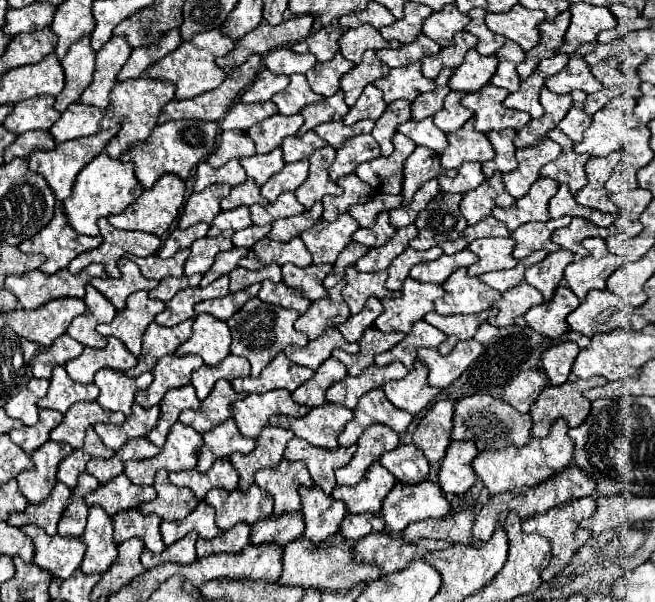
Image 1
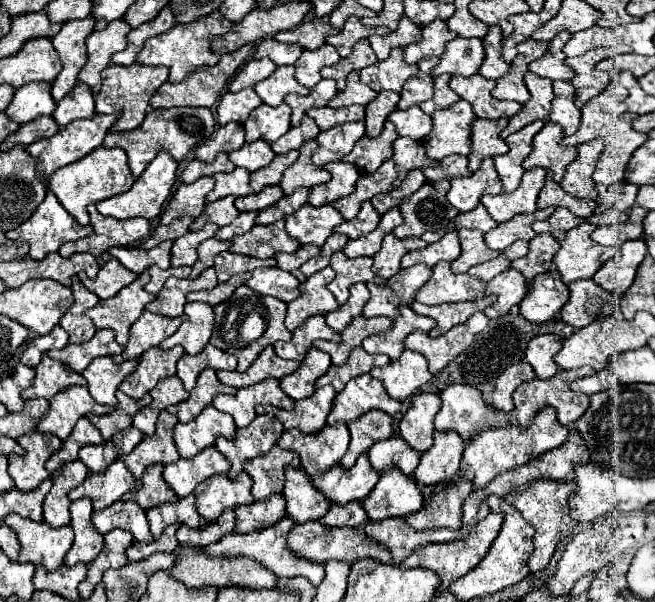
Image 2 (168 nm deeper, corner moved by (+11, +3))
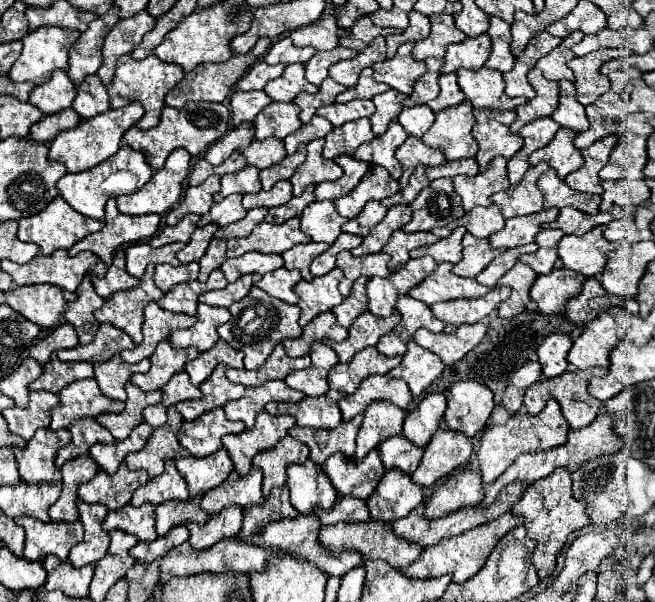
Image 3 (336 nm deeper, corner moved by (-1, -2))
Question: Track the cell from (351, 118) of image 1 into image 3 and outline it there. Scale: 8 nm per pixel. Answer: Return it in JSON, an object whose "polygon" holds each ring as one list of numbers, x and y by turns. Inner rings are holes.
{"polygon":[[364,69,360,73,360,79,358,79,358,85,352,87,352,89,346,89,344,93,340,93,336,97,338,103,348,103,348,101,354,101,354,99,374,99,376,95,384,93,388,89,388,85,384,83,376,83,372,79,372,69]]}

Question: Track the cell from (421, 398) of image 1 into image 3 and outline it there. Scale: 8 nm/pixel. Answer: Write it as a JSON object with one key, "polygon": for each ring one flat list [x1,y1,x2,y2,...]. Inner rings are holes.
{"polygon":[[410,341,402,363,398,367,394,367,388,373,388,377,404,379,408,383,412,395,420,397,428,389,428,385,442,375,442,371,444,371,444,365,442,365,440,357,436,357,428,349]]}

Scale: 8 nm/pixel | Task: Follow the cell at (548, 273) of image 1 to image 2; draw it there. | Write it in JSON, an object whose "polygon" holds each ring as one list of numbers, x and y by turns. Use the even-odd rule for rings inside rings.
{"polygon":[[548,232,544,234,536,234,530,242,530,252,524,258,518,258,512,262,512,266,516,270,520,270,524,274,524,278,530,282,534,276,544,274,546,270,550,270,550,262,554,258,554,254,558,252,560,244,554,236,550,236]]}

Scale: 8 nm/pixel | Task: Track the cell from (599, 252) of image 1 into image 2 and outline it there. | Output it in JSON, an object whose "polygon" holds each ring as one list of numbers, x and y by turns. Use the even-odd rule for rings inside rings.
{"polygon":[[582,222,582,226,572,228,566,238,560,240,560,250,554,256,554,264,558,266,564,284,592,278,604,262,608,262,612,256,616,256,616,252,620,252,620,248,616,246,600,246,592,242,590,234,594,230,594,224]]}

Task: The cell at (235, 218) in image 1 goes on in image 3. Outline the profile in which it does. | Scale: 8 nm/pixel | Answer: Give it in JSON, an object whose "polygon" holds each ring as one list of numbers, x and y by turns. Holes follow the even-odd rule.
{"polygon":[[230,195,226,199,222,199,220,203,212,205,208,215,204,215,200,219,200,227,208,225,208,223,216,223,220,227,226,227,234,221,240,221,244,215,246,215,246,209,242,207,242,195]]}

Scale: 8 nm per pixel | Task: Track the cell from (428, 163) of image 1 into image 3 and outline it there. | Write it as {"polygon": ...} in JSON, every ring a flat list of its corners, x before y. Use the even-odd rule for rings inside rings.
{"polygon":[[408,137,396,151,396,159,402,165,402,177,400,177,400,187,406,189,410,175,414,173,416,165,426,165,426,167,440,167,446,163,444,155,438,149,432,149,422,143,418,137]]}

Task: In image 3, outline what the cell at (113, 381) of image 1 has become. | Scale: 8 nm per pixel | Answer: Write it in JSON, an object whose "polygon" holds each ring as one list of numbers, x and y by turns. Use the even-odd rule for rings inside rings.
{"polygon":[[120,355,94,365,94,379,98,381,100,391,116,401,126,401,124,385,130,381,134,373,146,373,150,369,150,359,142,359,140,363,126,363]]}

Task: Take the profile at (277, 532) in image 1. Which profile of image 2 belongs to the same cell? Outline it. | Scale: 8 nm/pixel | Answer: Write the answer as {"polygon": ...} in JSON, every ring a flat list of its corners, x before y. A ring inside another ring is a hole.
{"polygon":[[282,494,268,496,260,502,234,508,236,514,236,532,248,534,254,530,264,530,286,516,286,500]]}

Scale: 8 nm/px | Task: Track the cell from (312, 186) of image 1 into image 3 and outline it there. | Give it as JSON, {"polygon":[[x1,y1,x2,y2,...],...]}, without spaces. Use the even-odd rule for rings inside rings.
{"polygon":[[316,139,306,145,308,157,290,179,294,187,294,195,300,195,308,185,318,185,342,177,342,169,334,161,322,157,322,147,324,147,324,139]]}

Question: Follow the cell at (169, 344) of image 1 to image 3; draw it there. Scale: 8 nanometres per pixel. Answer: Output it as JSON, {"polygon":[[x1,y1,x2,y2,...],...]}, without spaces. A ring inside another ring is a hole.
{"polygon":[[150,303,144,309,144,341,136,345,132,351,122,351,122,359,126,363,138,363,146,357,150,357,160,341,166,341,172,331,176,329,190,329,196,323,196,317,188,317,184,313,170,313,160,309,156,303]]}

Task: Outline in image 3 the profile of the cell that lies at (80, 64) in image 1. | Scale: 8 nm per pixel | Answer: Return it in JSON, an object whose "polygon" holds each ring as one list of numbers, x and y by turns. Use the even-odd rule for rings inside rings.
{"polygon":[[112,7,106,17,96,17,88,29,70,47,70,67,68,77,74,85,80,85,84,77,94,75,102,65,102,43,104,37,118,21,118,7]]}

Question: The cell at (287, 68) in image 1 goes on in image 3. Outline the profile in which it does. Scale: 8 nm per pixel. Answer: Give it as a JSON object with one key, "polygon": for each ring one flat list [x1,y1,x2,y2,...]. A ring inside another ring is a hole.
{"polygon":[[282,37,280,41,276,41,270,47,270,51,266,53,264,61,270,63,270,65,276,65,276,63,284,63,284,65,290,65,290,63,306,63,312,55,314,55,314,49,312,47,298,49,298,47,292,45,292,39,290,37]]}

